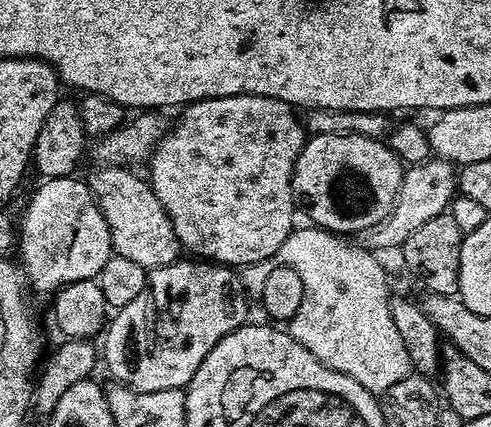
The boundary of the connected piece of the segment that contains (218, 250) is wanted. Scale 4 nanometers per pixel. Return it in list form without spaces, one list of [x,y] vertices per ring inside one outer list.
[[[229,95],[228,97],[212,97],[211,99],[198,99],[194,103],[185,104],[181,108],[182,116],[178,120],[173,120],[172,126],[167,130],[166,135],[154,147],[148,160],[150,175],[148,182],[151,189],[156,193],[160,205],[164,207],[170,220],[172,229],[176,233],[179,244],[186,247],[191,256],[201,257],[206,261],[213,261],[219,265],[225,265],[235,269],[243,269],[249,263],[262,263],[265,259],[273,260],[277,256],[280,245],[288,241],[291,231],[296,226],[294,211],[296,212],[296,200],[292,189],[292,177],[294,176],[294,166],[300,157],[302,147],[305,145],[308,132],[303,120],[298,119],[295,108],[289,103],[273,99],[270,95]]]

